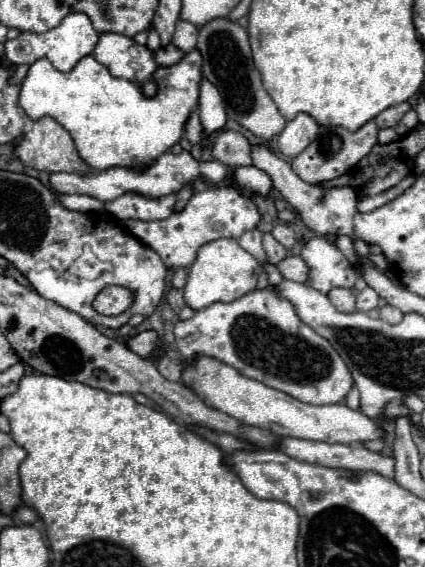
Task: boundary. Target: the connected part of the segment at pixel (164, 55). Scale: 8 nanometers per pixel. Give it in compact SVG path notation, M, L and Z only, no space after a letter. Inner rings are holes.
M173 44L155 52L155 58L157 58L157 64L159 64L159 66L173 66L173 64L181 62L183 56L185 56L185 54L183 54L177 46L173 46Z

